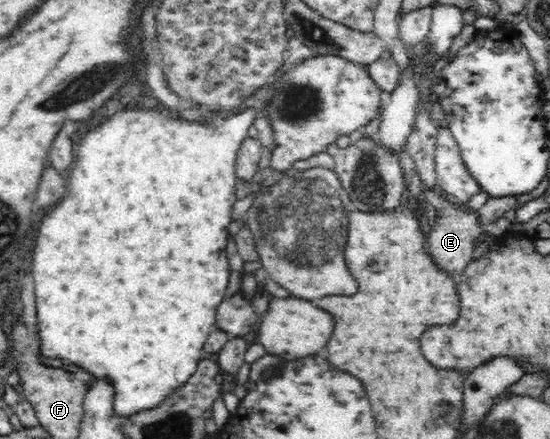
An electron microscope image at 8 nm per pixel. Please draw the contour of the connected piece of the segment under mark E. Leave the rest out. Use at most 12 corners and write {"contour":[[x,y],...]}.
{"contour":[[432,189],[420,197],[437,209],[428,225],[430,255],[458,277],[475,240],[488,234],[465,212]]}

